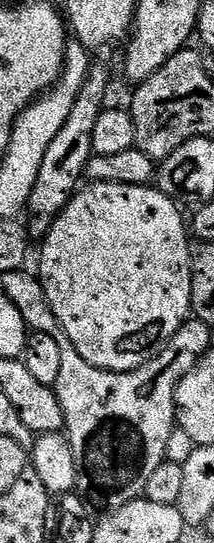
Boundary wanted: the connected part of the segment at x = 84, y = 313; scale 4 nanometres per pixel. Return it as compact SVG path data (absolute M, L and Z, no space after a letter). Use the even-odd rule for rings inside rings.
M102 182L87 184L87 189L79 188L74 193L62 212L54 219L54 224L48 230L41 242L42 254L38 257L37 276L44 287L46 302L56 315L58 326L68 335L72 347L88 363L92 363L97 369L107 369L113 373L127 373L137 369L159 347L166 344L171 337L176 335L178 328L186 324L191 316L190 291L190 255L192 252L191 238L188 236L188 225L182 222L173 196L166 196L157 187L150 185L121 185L116 182Z

